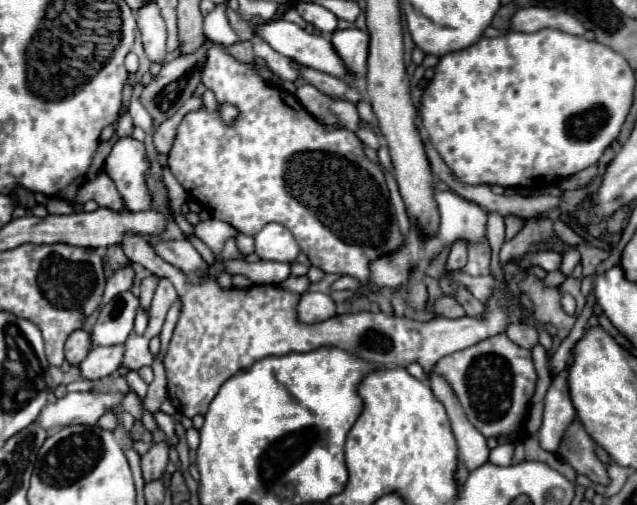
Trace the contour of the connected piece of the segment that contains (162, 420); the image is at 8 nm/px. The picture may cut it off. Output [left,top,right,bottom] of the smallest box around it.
[155,413,177,445]

